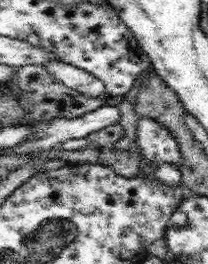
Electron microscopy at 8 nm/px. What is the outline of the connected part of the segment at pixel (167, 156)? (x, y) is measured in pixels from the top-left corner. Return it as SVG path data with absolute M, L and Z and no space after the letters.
M141 117L137 127L137 145L142 151L143 163L159 168L173 164L181 168L183 156L169 129L155 119Z

